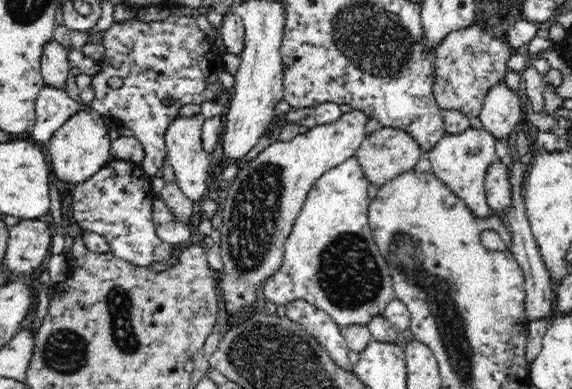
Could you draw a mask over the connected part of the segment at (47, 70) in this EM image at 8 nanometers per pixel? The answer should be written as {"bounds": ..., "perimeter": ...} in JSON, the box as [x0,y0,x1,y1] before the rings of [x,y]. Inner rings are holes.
{"bounds":[41,40,70,91],"perimeter":[[[55,40],[46,46],[41,59],[41,74],[45,86],[64,91],[70,71],[69,52]]]}

